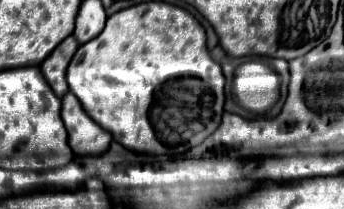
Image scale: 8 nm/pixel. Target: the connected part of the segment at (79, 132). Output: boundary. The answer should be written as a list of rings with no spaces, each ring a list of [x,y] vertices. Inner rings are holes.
[[[71,92],[63,96],[61,118],[69,134],[69,146],[77,156],[99,154],[97,146],[101,146],[101,152],[109,150],[111,136],[105,130],[97,128],[93,120],[89,120],[89,116],[85,114],[85,110],[81,108],[81,104],[75,100]]]

